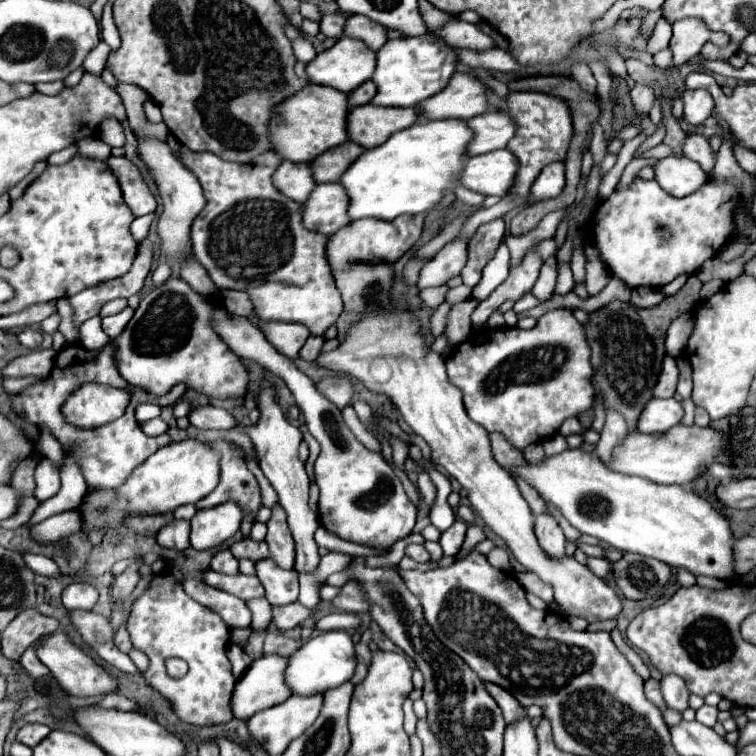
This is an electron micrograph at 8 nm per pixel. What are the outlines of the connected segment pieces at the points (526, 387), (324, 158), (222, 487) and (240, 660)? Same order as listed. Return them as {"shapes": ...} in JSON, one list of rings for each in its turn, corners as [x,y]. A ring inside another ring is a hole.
{"shapes":[[[[570,309],[548,311],[530,331],[520,327],[474,331],[474,335],[462,341],[462,345],[458,345],[446,359],[446,367],[448,381],[462,389],[468,417],[486,431],[504,433],[506,439],[518,449],[556,435],[564,419],[576,417],[592,407],[594,389],[590,383],[590,347],[586,345],[584,327],[574,319]]],[[[344,143],[338,145],[326,153],[322,153],[320,157],[316,157],[310,165],[314,167],[314,179],[318,183],[326,183],[326,181],[338,181],[340,175],[362,155],[362,147],[358,143]]],[[[222,439],[212,441],[212,447],[220,455],[220,483],[208,497],[196,503],[196,509],[208,509],[226,501],[234,501],[242,509],[242,517],[252,515],[252,519],[256,519],[262,499],[258,481],[246,466],[244,451]]],[[[229,646],[226,655],[232,665],[232,674],[236,679],[240,679],[244,671],[250,667],[251,658],[239,646]]]]}

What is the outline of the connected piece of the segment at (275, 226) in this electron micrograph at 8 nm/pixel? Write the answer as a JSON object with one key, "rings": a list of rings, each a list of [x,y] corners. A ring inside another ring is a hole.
{"rings":[[[184,145],[180,147],[180,151],[182,151],[182,161],[184,161],[184,165],[198,177],[198,181],[202,183],[202,189],[204,189],[204,193],[206,193],[206,199],[208,199],[206,209],[200,213],[200,217],[196,217],[196,221],[194,221],[194,225],[192,225],[192,243],[194,243],[194,255],[196,255],[196,259],[198,259],[200,265],[208,271],[208,275],[210,275],[210,279],[216,283],[216,287],[218,287],[218,289],[238,289],[238,291],[246,291],[248,297],[250,297],[250,301],[254,303],[254,311],[256,311],[256,315],[258,315],[260,321],[282,321],[282,323],[296,323],[296,321],[298,321],[298,323],[308,325],[308,327],[310,327],[310,333],[322,335],[330,325],[336,323],[336,319],[340,317],[340,313],[342,313],[342,309],[344,309],[344,303],[342,303],[340,291],[338,291],[338,287],[336,287],[336,283],[334,283],[334,277],[332,277],[332,273],[330,273],[330,267],[328,267],[328,263],[326,263],[326,259],[324,259],[324,243],[326,243],[326,237],[324,237],[324,235],[318,235],[318,233],[314,233],[314,231],[310,231],[310,229],[306,229],[306,227],[302,225],[302,203],[292,201],[290,197],[282,195],[282,193],[274,187],[274,183],[272,183],[272,175],[274,175],[274,171],[278,169],[278,165],[282,163],[282,157],[280,157],[278,153],[274,153],[274,151],[268,151],[268,153],[262,153],[262,157],[256,157],[254,163],[240,165],[240,163],[226,163],[226,161],[218,159],[214,153],[196,153],[196,151],[190,151],[190,149],[184,147]]]}

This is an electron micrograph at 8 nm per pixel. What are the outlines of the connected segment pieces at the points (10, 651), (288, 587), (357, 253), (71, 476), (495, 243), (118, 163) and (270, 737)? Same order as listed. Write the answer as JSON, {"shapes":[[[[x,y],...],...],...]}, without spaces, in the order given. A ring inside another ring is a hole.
{"shapes":[[[[26,609],[26,613],[20,613],[2,635],[4,657],[18,661],[32,643],[48,633],[54,633],[58,627],[60,623],[54,617],[46,617],[36,609]]],[[[272,559],[256,563],[258,579],[266,589],[270,605],[288,605],[298,599],[298,573],[282,571]]],[[[400,215],[394,221],[358,219],[330,237],[330,243],[328,243],[330,267],[344,269],[346,265],[356,261],[394,263],[418,243],[418,239],[422,237],[422,231],[424,231],[424,215]]],[[[64,451],[64,461],[62,461],[64,467],[60,469],[60,477],[62,477],[60,493],[36,507],[36,511],[32,513],[32,517],[28,521],[30,527],[52,517],[52,515],[70,511],[82,503],[82,497],[86,495],[88,485],[86,485],[86,479],[82,475],[82,469],[76,461],[76,455],[72,455],[72,453],[74,451]]],[[[494,219],[476,229],[474,237],[468,241],[468,261],[462,269],[464,285],[468,287],[478,285],[482,277],[482,269],[494,257],[496,249],[502,245],[504,231],[506,231],[506,225],[502,219]]],[[[108,157],[106,165],[112,171],[112,175],[116,175],[124,201],[136,217],[156,211],[156,199],[132,161],[128,161],[126,157]]],[[[294,693],[284,703],[252,715],[248,719],[248,729],[250,729],[250,735],[256,741],[260,741],[270,755],[282,755],[286,751],[286,745],[290,745],[292,739],[300,737],[316,721],[320,709],[322,709],[322,693],[314,693],[314,695],[296,695]]]]}

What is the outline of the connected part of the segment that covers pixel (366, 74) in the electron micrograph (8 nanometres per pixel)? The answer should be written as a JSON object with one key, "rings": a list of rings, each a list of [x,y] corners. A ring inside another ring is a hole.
{"rings":[[[342,37],[334,47],[316,55],[316,59],[306,65],[310,81],[314,81],[318,85],[330,85],[344,93],[350,93],[358,85],[368,81],[372,77],[374,69],[376,69],[376,51],[372,51],[364,41],[358,41],[354,37]]]}

